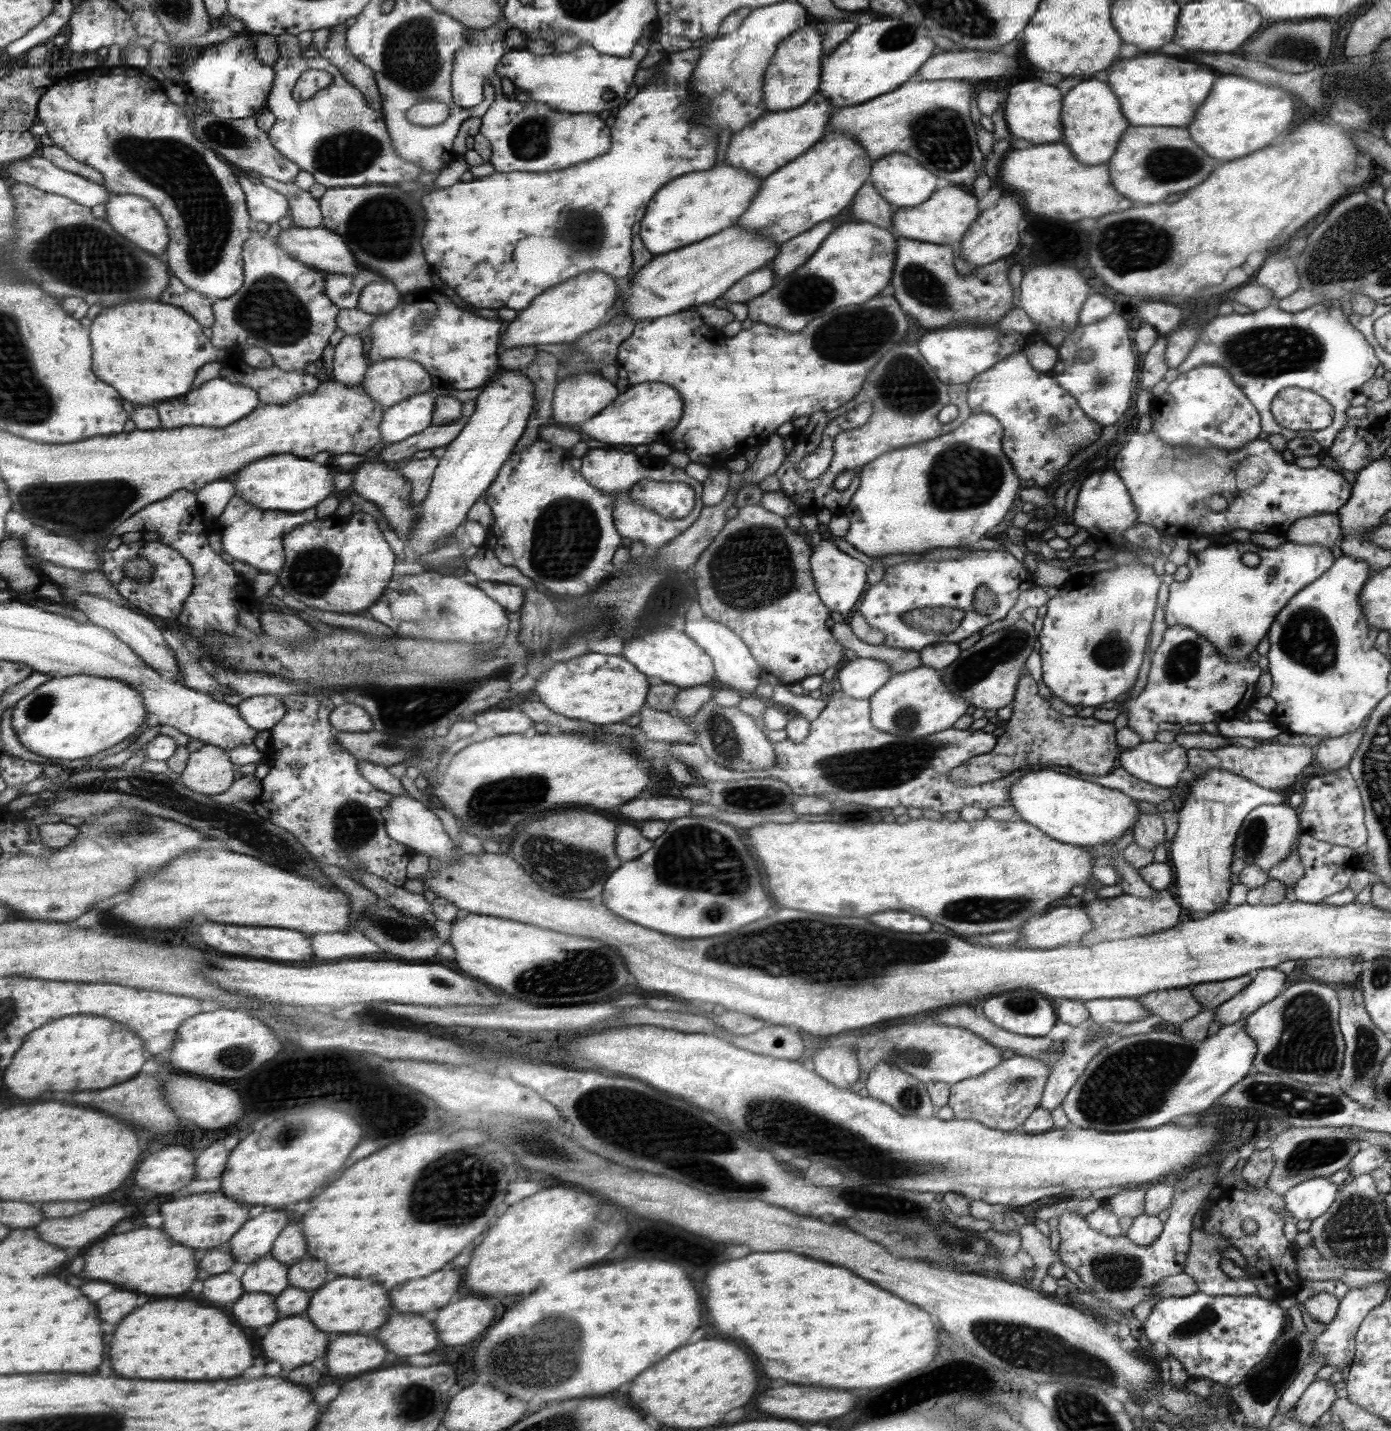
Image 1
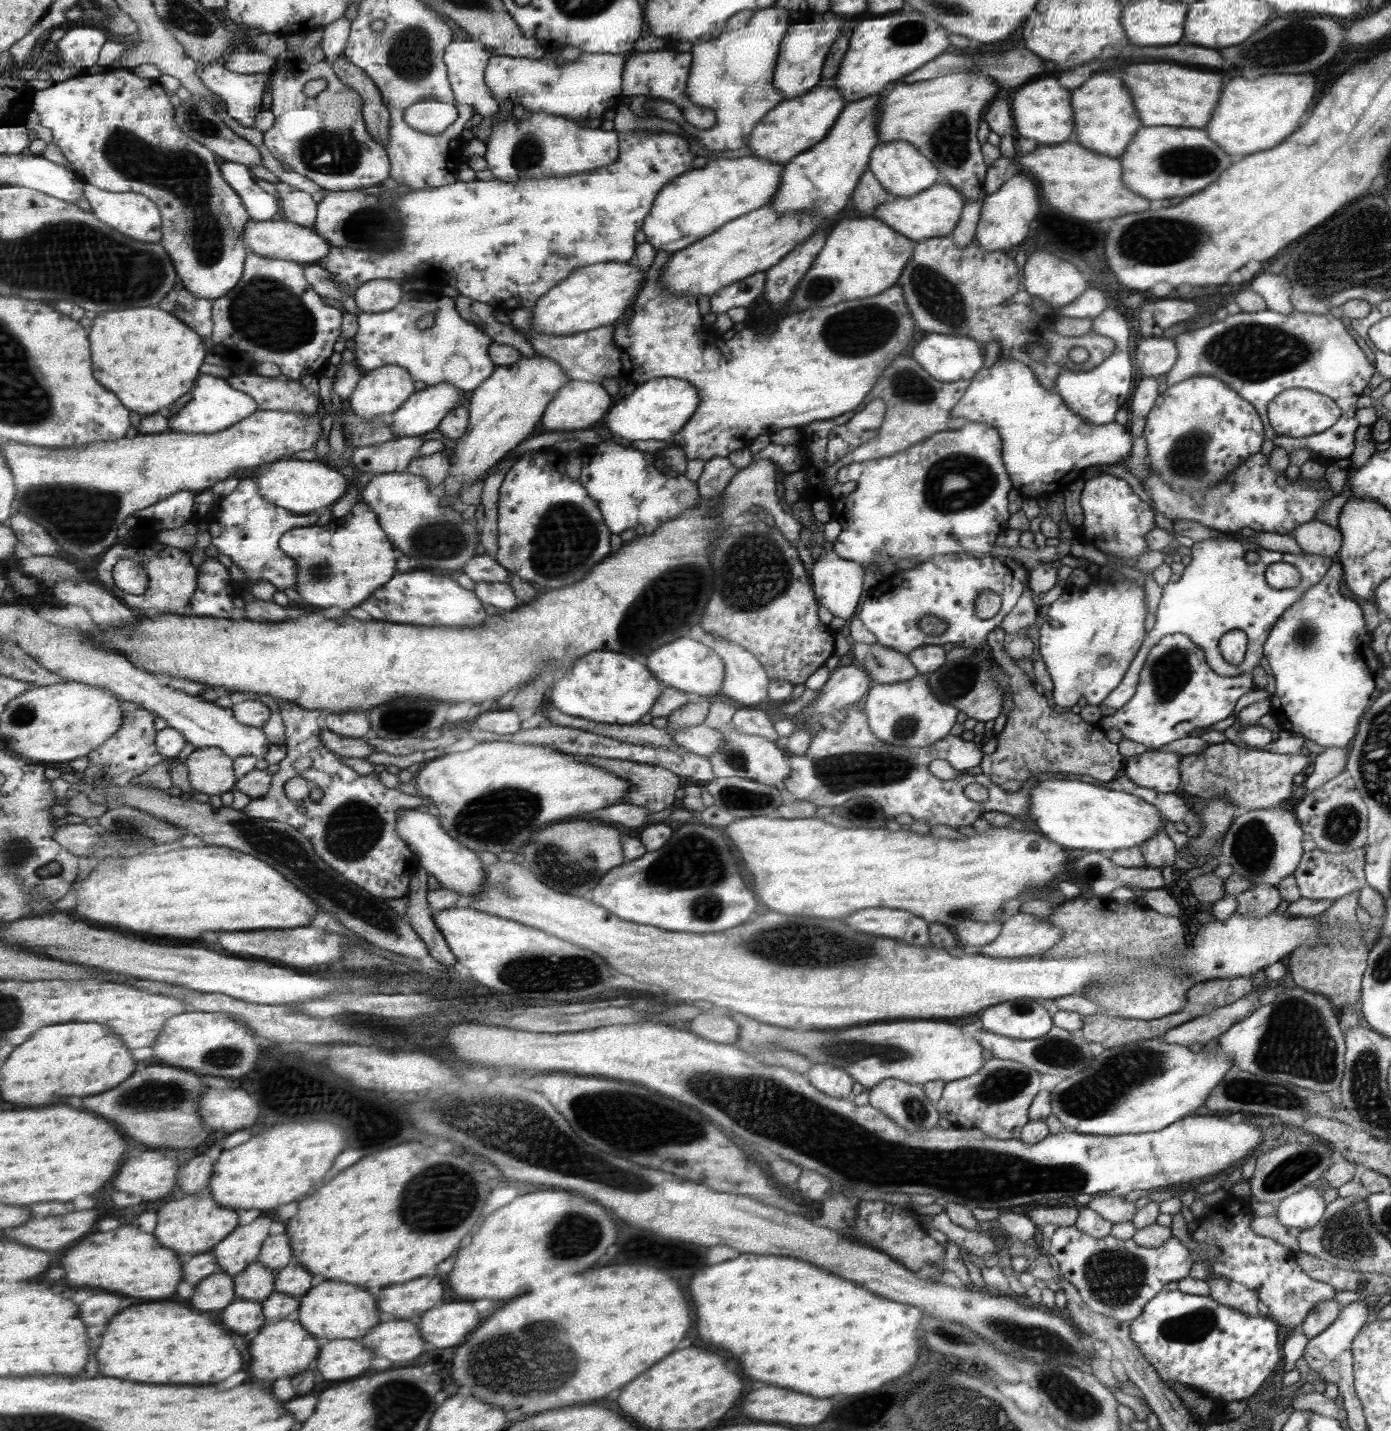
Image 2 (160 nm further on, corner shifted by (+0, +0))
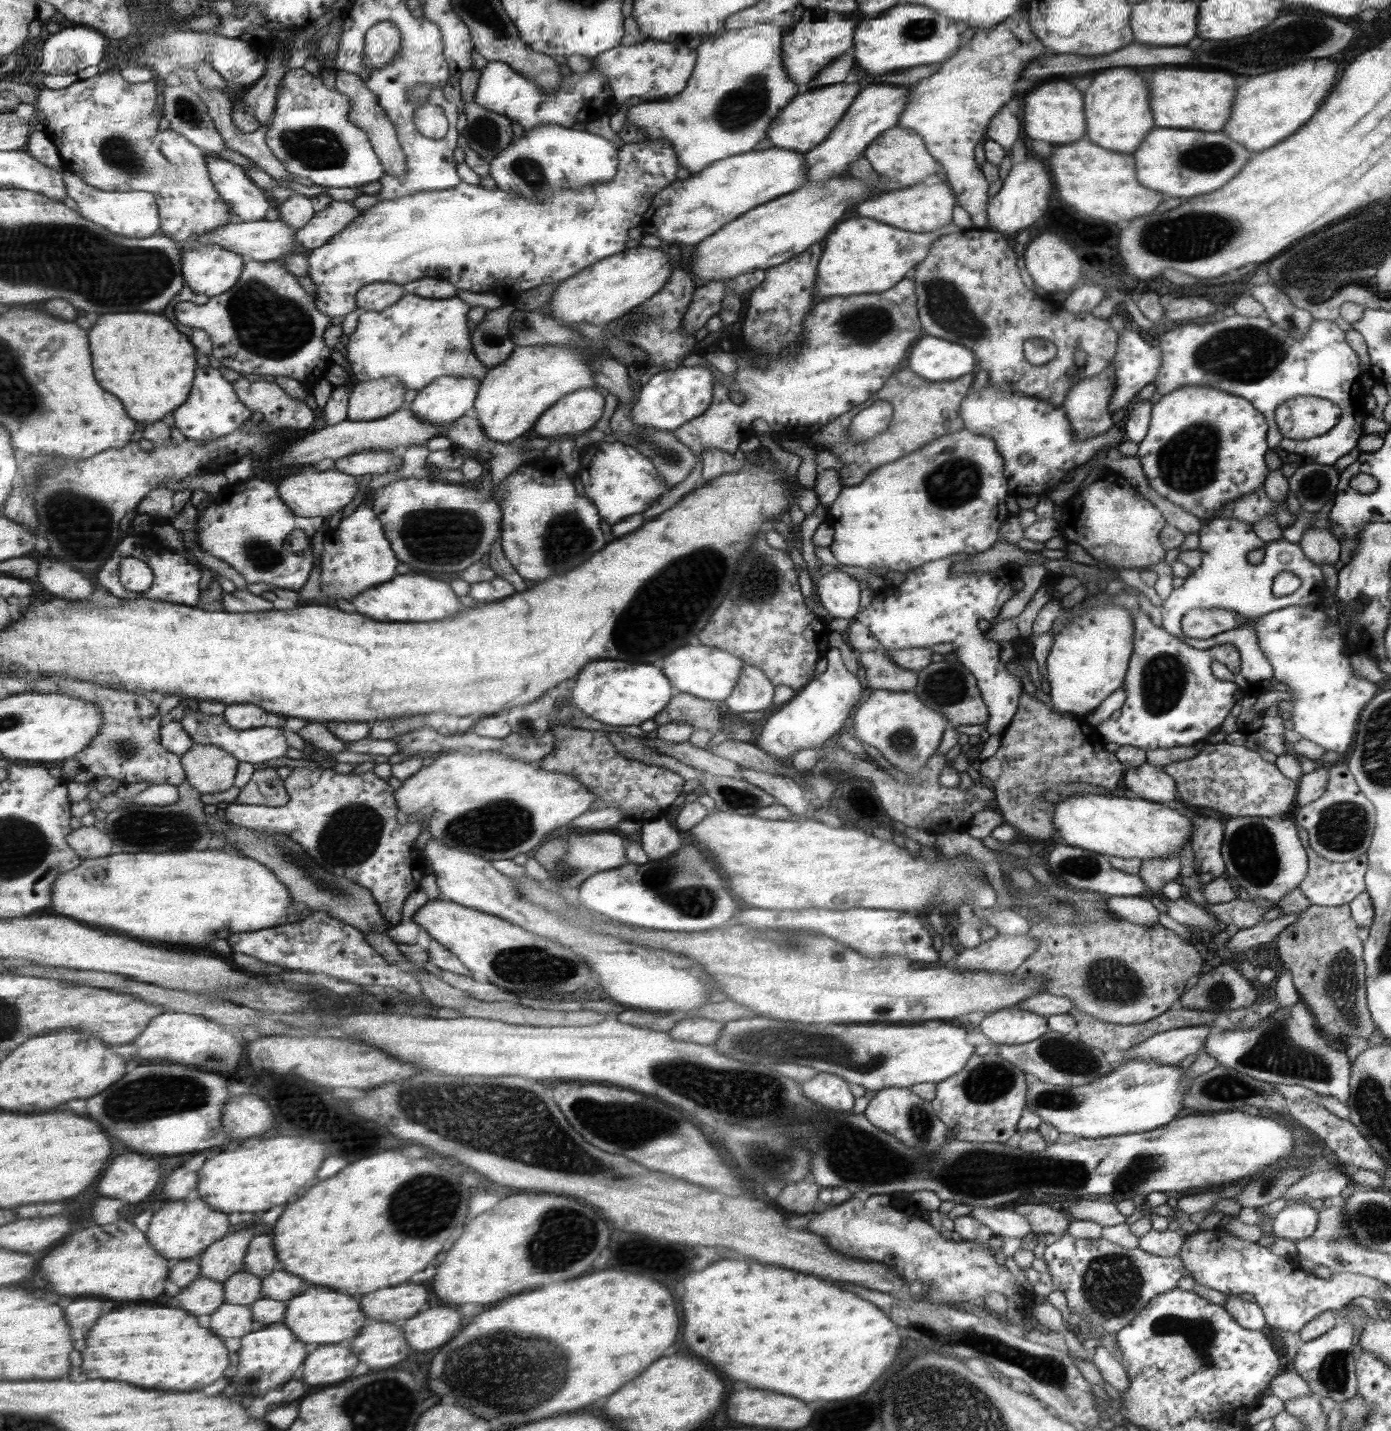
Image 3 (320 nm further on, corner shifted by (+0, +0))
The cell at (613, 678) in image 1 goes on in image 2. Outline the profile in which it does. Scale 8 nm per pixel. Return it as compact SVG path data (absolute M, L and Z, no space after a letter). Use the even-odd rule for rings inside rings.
M591 652L583 656L552 691L552 706L565 714L595 720L591 724L633 725L651 713L662 695L663 684L645 662L637 662L623 654Z

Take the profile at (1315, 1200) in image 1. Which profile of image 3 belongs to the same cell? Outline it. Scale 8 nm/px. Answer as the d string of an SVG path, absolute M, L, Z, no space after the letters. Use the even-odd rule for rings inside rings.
M1297 1202L1285 1205L1273 1217L1272 1235L1297 1243L1311 1237L1316 1231L1319 1215L1307 1203Z

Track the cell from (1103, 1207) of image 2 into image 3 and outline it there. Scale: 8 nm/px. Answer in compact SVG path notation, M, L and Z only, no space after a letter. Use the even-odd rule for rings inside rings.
M1081 1199L1069 1206L1068 1218L1072 1220L1091 1221L1101 1229L1125 1222L1125 1217L1116 1209L1115 1203L1100 1199Z

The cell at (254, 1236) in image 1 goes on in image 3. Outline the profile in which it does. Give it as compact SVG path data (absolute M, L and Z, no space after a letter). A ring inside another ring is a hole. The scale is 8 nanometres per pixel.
M243 1229L237 1234L228 1234L209 1246L208 1250L200 1255L200 1277L225 1282L234 1274L245 1271L245 1255L248 1253L249 1243L256 1236L253 1230Z

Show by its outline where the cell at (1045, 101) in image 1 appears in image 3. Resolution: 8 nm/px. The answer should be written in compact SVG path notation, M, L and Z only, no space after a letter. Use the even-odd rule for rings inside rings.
M1049 82L1035 88L1031 94L1025 96L1023 130L1029 138L1051 142L1051 144L1069 144L1069 142L1079 141L1079 138L1083 138L1085 134L1081 92L1067 82Z

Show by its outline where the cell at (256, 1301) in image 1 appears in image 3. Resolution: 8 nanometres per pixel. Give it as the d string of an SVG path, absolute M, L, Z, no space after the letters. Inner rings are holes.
M223 1303L211 1318L211 1330L221 1338L243 1338L257 1330L250 1306Z

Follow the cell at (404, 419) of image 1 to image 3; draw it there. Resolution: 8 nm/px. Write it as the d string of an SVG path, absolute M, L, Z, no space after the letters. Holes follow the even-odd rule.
M452 376L436 378L432 385L418 393L409 409L426 421L447 426L474 408L482 384L482 380L477 379Z

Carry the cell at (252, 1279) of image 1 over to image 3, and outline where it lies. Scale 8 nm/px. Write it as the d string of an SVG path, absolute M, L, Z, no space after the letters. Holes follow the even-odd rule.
M240 1271L224 1282L225 1303L250 1306L263 1298L263 1278Z

